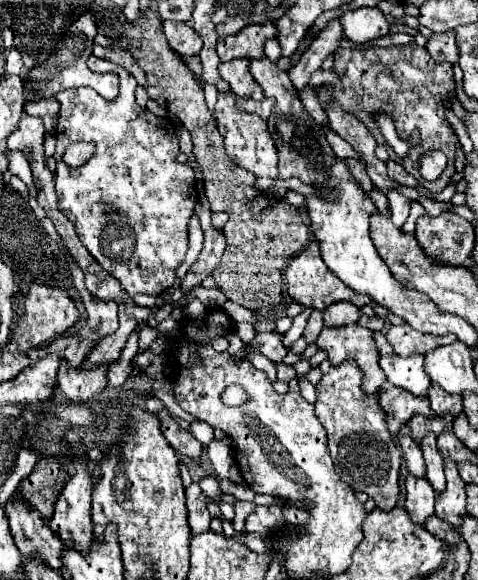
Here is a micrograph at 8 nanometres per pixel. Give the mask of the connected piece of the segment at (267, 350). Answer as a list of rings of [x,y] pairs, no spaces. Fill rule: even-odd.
[[[262,332],[256,334],[254,340],[250,342],[250,346],[246,346],[246,354],[244,356],[232,356],[234,362],[242,362],[248,358],[250,352],[258,350],[262,356],[266,356],[272,362],[282,362],[282,358],[286,356],[286,348],[282,344],[282,334],[274,334],[274,332]]]

